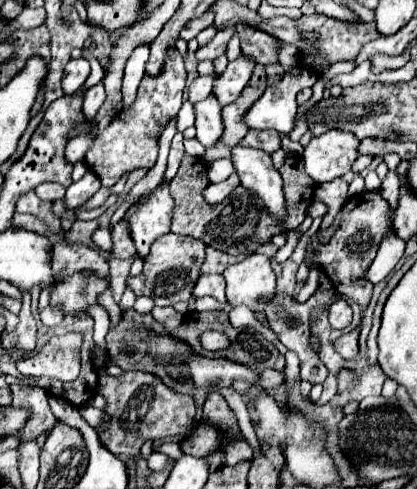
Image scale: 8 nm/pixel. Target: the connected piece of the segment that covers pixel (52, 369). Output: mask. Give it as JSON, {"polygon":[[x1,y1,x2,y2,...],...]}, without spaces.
{"polygon":[[71,332,53,336,37,354,17,360,17,370,23,376,47,376,61,382,73,382,81,368,79,346,81,340,71,340]]}

